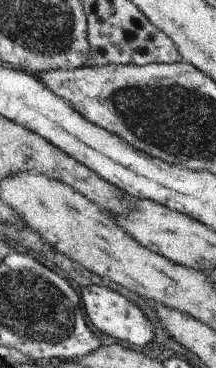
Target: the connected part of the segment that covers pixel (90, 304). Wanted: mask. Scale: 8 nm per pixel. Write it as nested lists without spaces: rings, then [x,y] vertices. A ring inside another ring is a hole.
[[[88,286],[81,288],[82,301],[85,302],[86,316],[90,318],[90,323],[93,328],[98,329],[100,332],[116,338],[116,340],[122,340],[122,342],[128,342],[132,346],[144,346],[152,340],[154,336],[154,328],[150,324],[150,320],[144,316],[144,312],[132,304],[128,298],[124,298],[122,294],[114,292],[106,286]]]

